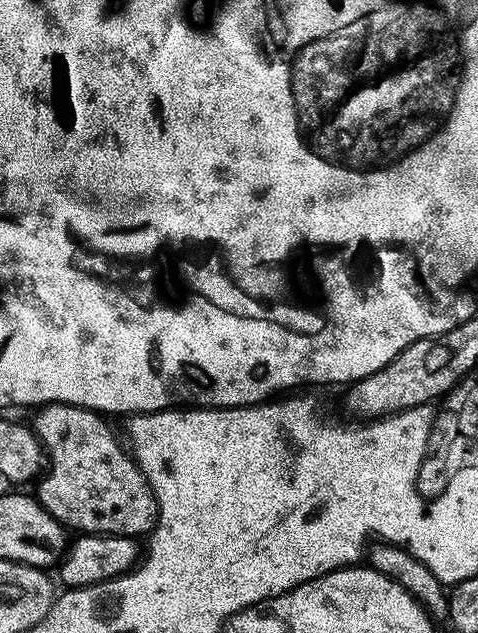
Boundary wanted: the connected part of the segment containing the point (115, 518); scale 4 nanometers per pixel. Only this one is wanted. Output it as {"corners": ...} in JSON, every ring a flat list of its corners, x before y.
{"corners":[[46,404,31,421,31,428,44,445,48,464,43,475,36,481,35,499,41,503,66,529,78,528,81,534,99,536,144,537,152,533,157,522,157,500,153,497,147,478,137,467,136,460,113,437,104,415,92,408,79,408,75,404]]}

